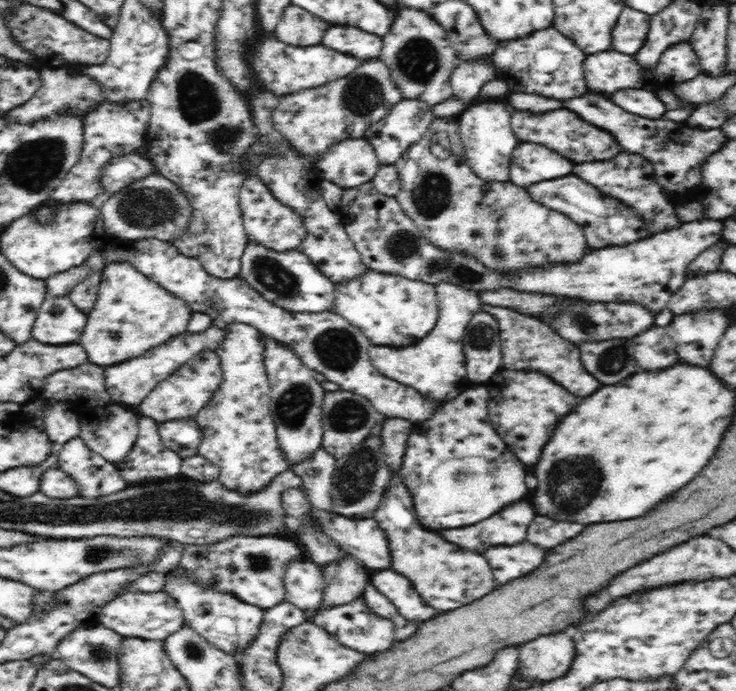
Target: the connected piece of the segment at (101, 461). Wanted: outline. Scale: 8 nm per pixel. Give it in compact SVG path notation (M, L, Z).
M74 438L57 447L59 469L70 475L80 489L80 496L98 498L128 486L117 466L92 452L82 438Z

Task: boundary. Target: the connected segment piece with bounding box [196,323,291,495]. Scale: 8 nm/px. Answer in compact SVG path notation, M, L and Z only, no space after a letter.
M222 324L227 330L224 342L214 350L220 367L222 382L208 408L198 412L196 422L202 430L198 452L220 466L218 481L232 491L247 495L259 491L278 474L289 471L291 464L278 444L276 427L270 413L270 383L265 371L262 334L250 325Z

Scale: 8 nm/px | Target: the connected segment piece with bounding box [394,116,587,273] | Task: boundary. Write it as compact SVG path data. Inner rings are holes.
M458 116L436 117L424 136L394 164L401 182L400 193L395 198L422 235L436 247L474 256L500 273L580 262L587 246L583 229L560 212L533 201L524 187L478 177L464 153L458 126ZM434 142L438 154L432 154Z

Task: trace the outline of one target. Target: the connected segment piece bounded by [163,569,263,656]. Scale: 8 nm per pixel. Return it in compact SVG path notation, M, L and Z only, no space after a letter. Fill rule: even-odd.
M173 569L165 574L163 591L171 596L182 611L185 624L196 630L210 644L230 655L241 653L258 634L263 619L263 609L238 599L232 593L202 587L184 569Z

